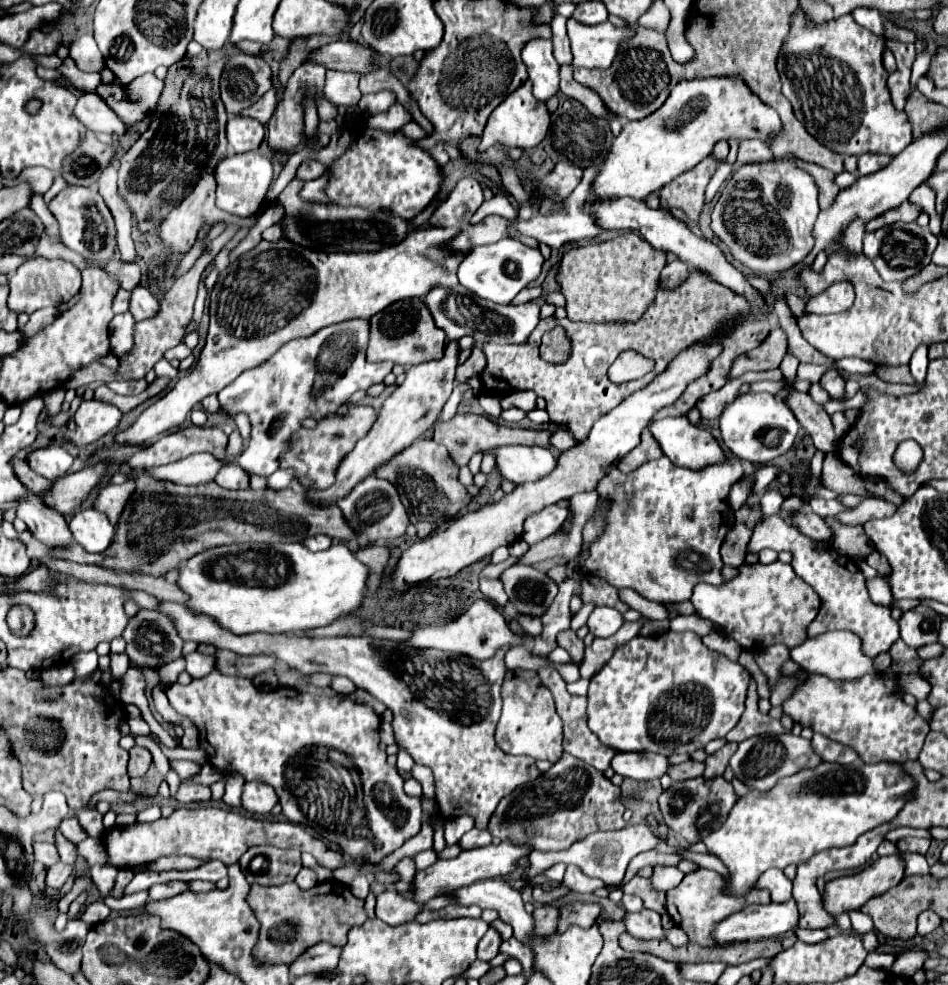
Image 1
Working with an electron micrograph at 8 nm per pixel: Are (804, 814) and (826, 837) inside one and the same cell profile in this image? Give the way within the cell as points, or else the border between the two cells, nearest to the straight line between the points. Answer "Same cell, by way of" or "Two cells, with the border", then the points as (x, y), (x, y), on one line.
Same cell, by way of (812, 829)

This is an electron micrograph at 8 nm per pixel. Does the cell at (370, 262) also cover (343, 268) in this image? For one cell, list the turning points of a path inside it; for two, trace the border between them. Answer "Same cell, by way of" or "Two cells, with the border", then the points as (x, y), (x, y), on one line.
Same cell, by way of (356, 265)

